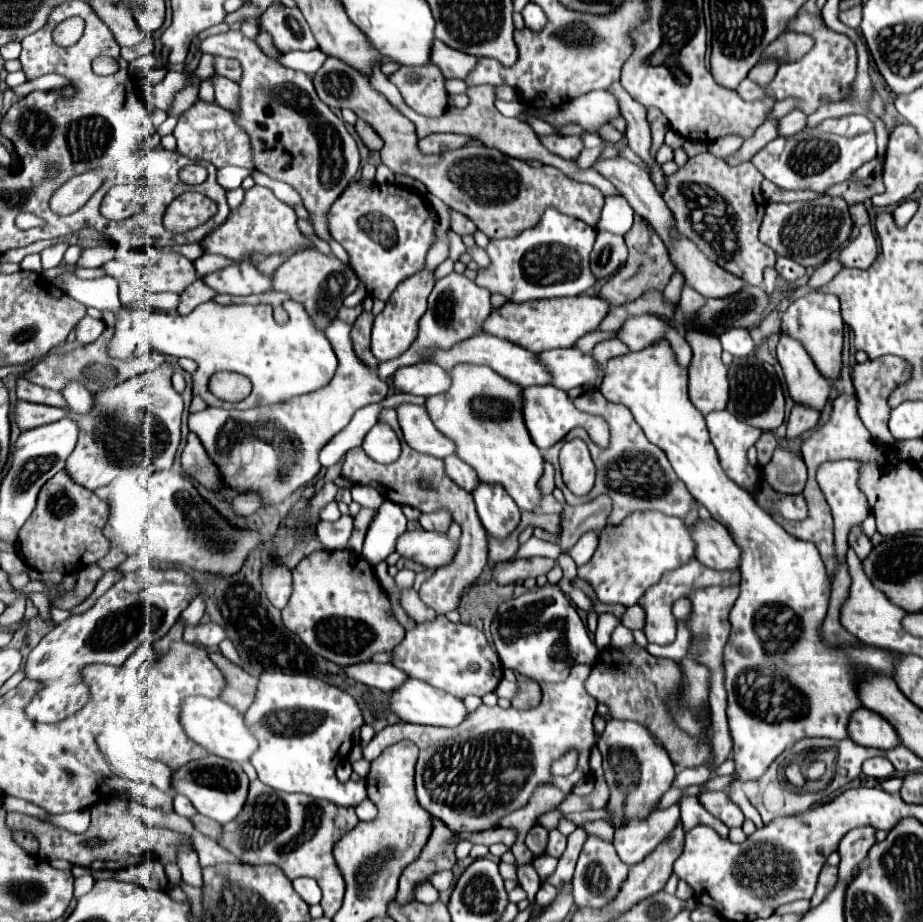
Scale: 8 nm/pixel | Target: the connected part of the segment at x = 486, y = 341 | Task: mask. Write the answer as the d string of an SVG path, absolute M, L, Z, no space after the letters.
M475 334L473 338L467 338L465 342L459 342L457 346L449 348L449 350L437 350L437 354L433 354L433 358L427 358L425 362L435 362L439 364L443 370L451 370L455 364L467 362L467 364L485 364L489 368L493 368L499 376L507 378L509 382L527 388L527 386L535 386L535 384L549 384L551 376L547 372L547 368L537 360L537 354L531 354L529 350L523 350L521 346L507 342L503 338L491 336L491 334Z

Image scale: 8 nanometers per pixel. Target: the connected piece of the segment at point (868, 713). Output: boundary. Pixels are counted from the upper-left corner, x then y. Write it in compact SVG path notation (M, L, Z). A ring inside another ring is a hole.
M857 708L849 716L849 738L861 746L889 750L899 744L899 736L895 728L879 714L867 708Z

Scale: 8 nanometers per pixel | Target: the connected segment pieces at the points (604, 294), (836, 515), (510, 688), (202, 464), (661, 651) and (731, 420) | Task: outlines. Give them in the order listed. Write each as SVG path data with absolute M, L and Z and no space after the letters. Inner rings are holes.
M635 214L635 222L633 222L631 230L629 230L629 234L625 234L625 242L629 246L627 262L621 266L621 270L617 270L617 274L613 278L609 278L603 284L603 288L599 292L599 298L609 302L611 306L629 304L629 302L641 298L649 290L663 292L663 288L667 286L671 274L675 272L675 266L669 258L669 250L661 242L661 236L653 228L649 228L647 222L639 214Z
M839 460L839 462L827 462L819 468L817 472L817 482L831 506L831 512L833 512L833 522L835 522L835 528L833 528L833 534L835 534L835 556L837 556L837 562L843 564L845 562L845 556L847 556L847 532L849 528L855 524L855 522L863 522L867 516L869 516L869 502L867 502L867 496L861 492L859 488L859 468L861 468L861 462L859 460Z
M501 680L501 684L497 686L495 694L497 694L499 698L507 698L507 700L511 700L511 698L513 698L513 696L517 694L517 682L509 682L509 680Z
M189 432L187 444L181 454L181 468L187 476L195 478L201 486L205 486L209 490L223 490L217 468L213 466L207 452L203 450L199 438L193 432Z
M679 620L677 622L677 640L669 646L657 646L657 644L647 644L647 652L653 654L653 656L659 656L659 658L671 658L671 660L679 660L685 656L687 652L687 646L689 646L689 640L691 640L691 634L689 634L689 628L685 626L685 620Z
M719 410L719 412L707 414L705 418L707 418L707 428L709 428L709 434L711 434L711 442L713 442L715 450L717 450L717 454L719 454L719 462L721 462L725 474L727 474L733 482L737 482L741 488L745 488L745 490L751 492L751 490L759 484L759 480L761 480L761 470L755 468L755 466L751 466L751 464L747 462L747 450L759 440L759 436L761 436L763 432L757 430L755 426L747 426L747 424L739 422L739 420L737 420L733 414L729 414L727 410Z

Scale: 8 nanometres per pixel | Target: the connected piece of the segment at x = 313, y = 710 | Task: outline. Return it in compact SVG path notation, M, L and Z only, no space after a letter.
M263 672L255 702L245 712L245 726L259 742L249 762L257 770L259 780L275 790L301 792L337 806L357 806L367 798L365 782L349 780L341 784L335 768L349 756L353 732L361 724L363 718L357 702L343 690L305 674Z

